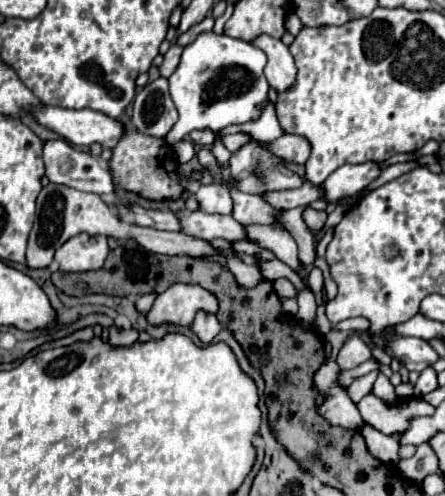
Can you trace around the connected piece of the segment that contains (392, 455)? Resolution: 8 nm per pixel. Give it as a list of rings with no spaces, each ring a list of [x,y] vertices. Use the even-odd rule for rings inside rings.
[[[365,425],[361,429],[365,441],[367,441],[367,449],[373,457],[377,457],[379,461],[383,463],[389,463],[389,465],[397,465],[399,463],[399,443],[389,437],[389,435],[383,435],[379,433],[377,429],[373,429],[371,425]]]

